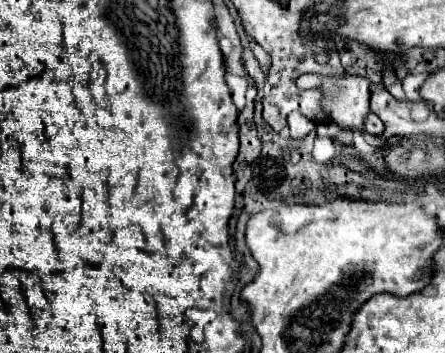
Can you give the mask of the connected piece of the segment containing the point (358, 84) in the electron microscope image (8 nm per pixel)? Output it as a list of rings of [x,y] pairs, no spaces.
[[[302,75],[298,85],[304,89],[320,87],[324,89],[326,97],[326,111],[332,119],[346,131],[364,131],[366,115],[370,113],[370,81],[362,77],[344,77],[342,81],[326,81],[324,77],[316,75]]]

